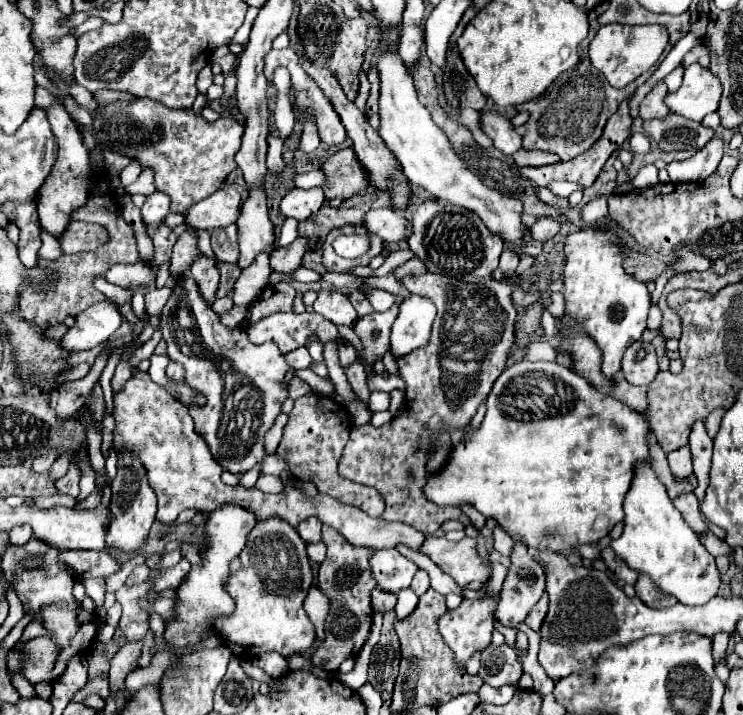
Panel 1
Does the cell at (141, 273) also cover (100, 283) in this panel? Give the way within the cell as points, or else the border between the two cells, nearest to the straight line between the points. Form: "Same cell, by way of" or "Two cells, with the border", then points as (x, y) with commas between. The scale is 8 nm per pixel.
Two cells, with the border (105, 277), (105, 279), (108, 282), (110, 282), (110, 284), (131, 290)

